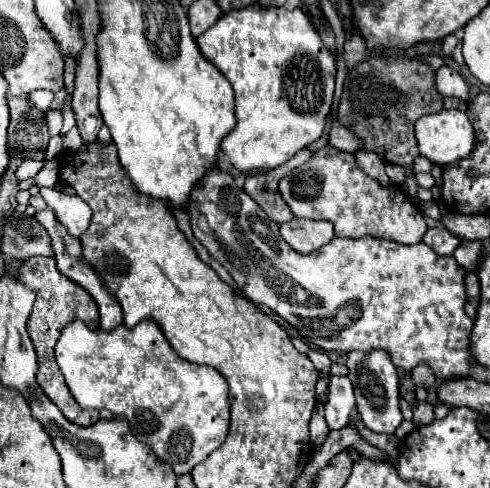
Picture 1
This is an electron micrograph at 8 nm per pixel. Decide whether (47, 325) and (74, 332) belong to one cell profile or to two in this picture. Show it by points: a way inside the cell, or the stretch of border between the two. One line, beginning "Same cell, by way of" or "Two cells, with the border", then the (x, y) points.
Two cells, with the border (96, 409), (83, 409), (72, 396), (64, 375), (57, 365), (55, 345), (58, 334), (74, 320), (81, 320), (90, 330), (99, 331), (100, 329)

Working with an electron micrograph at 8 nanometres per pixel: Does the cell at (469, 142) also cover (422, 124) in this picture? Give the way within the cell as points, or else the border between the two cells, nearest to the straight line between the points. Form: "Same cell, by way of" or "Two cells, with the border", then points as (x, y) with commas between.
Same cell, by way of (423, 131)

